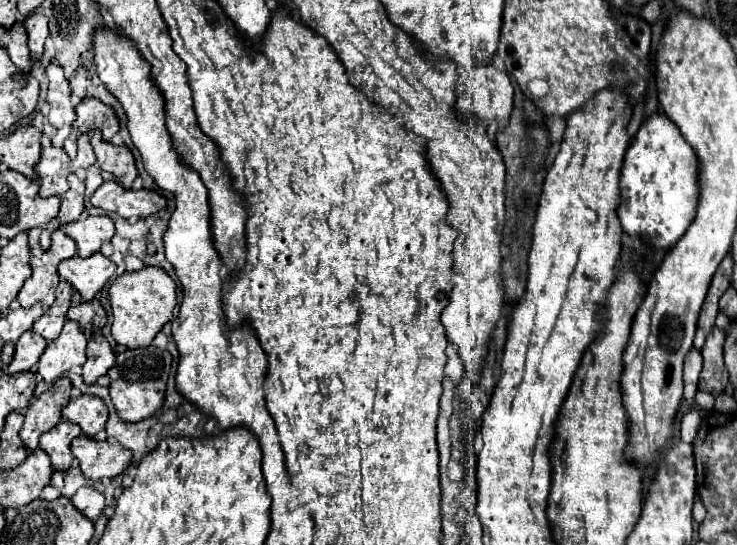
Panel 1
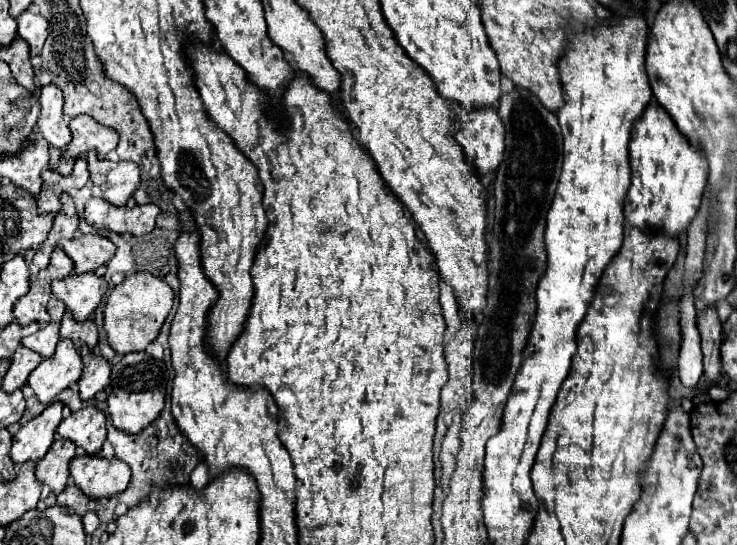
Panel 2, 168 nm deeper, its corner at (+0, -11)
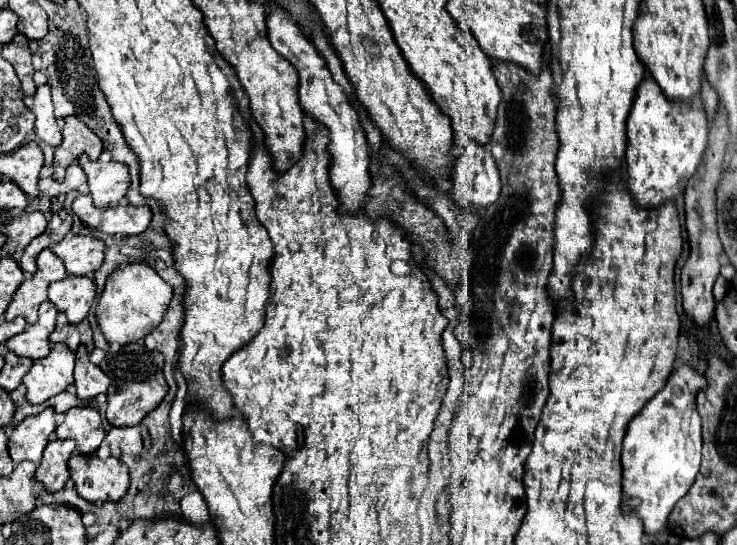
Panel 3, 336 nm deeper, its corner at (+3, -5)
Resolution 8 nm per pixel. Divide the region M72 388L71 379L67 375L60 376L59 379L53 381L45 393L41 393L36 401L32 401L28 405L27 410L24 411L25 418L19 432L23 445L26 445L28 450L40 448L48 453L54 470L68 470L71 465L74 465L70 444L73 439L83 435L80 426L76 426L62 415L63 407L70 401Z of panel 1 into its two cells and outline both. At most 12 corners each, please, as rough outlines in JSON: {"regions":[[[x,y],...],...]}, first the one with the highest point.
{"regions":[[[71,379],[53,381],[24,411],[19,432],[28,450],[63,419]],[[63,418],[40,436],[54,470],[74,465],[70,444],[83,435]]]}

